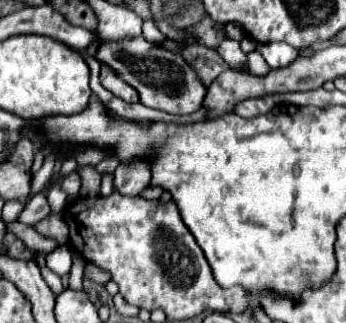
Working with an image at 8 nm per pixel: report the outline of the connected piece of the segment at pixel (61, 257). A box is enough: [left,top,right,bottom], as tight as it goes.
[46,245,72,275]

